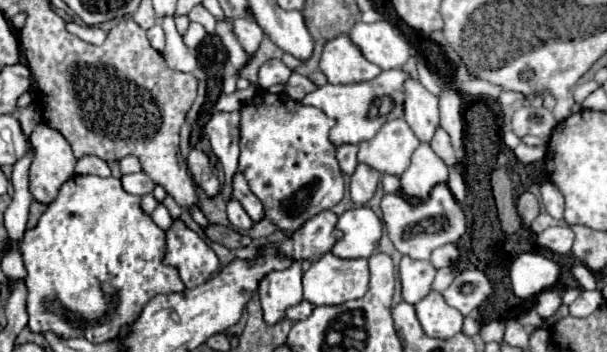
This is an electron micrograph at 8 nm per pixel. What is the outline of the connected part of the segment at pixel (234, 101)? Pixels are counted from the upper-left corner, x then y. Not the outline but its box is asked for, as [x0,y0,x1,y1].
[215,84,259,112]

